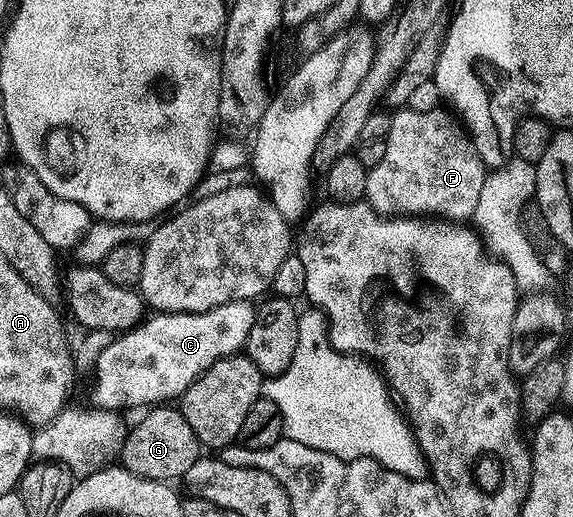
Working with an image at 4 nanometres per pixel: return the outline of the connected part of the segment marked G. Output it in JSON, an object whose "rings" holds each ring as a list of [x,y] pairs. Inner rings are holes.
{"rings":[[[158,404],[143,414],[146,415],[138,423],[134,422],[129,427],[120,455],[121,469],[126,474],[134,474],[153,482],[173,483],[174,478],[185,479],[188,468],[192,468],[200,456],[196,432],[192,432],[188,420],[184,420],[181,409],[173,405]]]}

